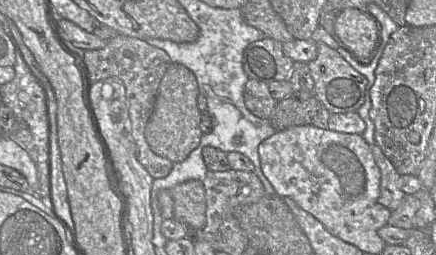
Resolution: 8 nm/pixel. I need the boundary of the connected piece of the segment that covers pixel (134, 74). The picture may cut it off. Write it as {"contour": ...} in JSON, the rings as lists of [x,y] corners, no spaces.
{"contour":[[[116,34],[103,48],[84,51],[82,60],[87,68],[88,84],[106,78],[117,78],[123,83],[131,124],[130,135],[136,145],[138,161],[153,179],[166,177],[174,163],[151,150],[145,138],[145,128],[153,112],[160,82],[171,64],[169,56],[162,49],[143,40]]]}

